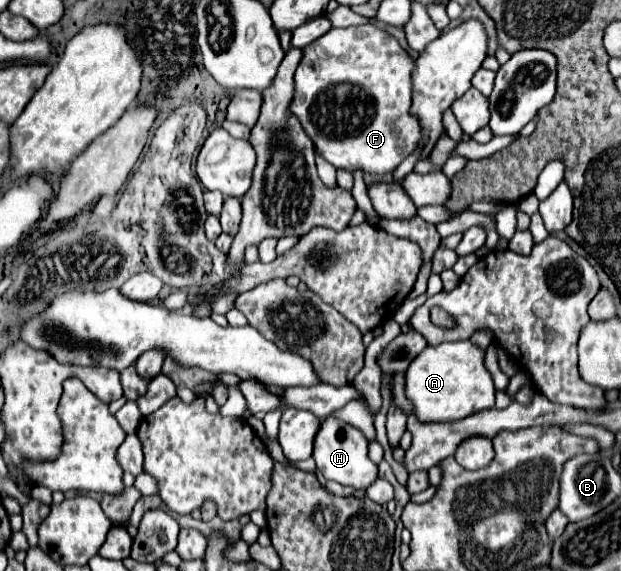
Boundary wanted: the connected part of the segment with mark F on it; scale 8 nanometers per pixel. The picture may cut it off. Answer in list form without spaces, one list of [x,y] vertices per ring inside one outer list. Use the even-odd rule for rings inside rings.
[[[369,23],[369,25],[359,25],[359,27],[347,27],[347,29],[331,29],[327,31],[327,35],[319,37],[315,43],[303,47],[303,59],[295,71],[295,99],[291,103],[291,111],[299,117],[303,129],[307,131],[307,135],[311,137],[315,149],[335,167],[345,167],[349,171],[355,171],[355,169],[363,169],[365,173],[373,173],[373,175],[381,175],[381,173],[389,173],[393,171],[415,147],[417,147],[417,141],[421,137],[419,133],[419,123],[417,119],[413,119],[409,115],[409,107],[411,107],[411,71],[413,71],[413,61],[411,57],[407,55],[407,51],[401,49],[401,45],[397,43],[395,37],[391,37],[389,33],[385,33],[383,29],[379,29],[375,23]]]

